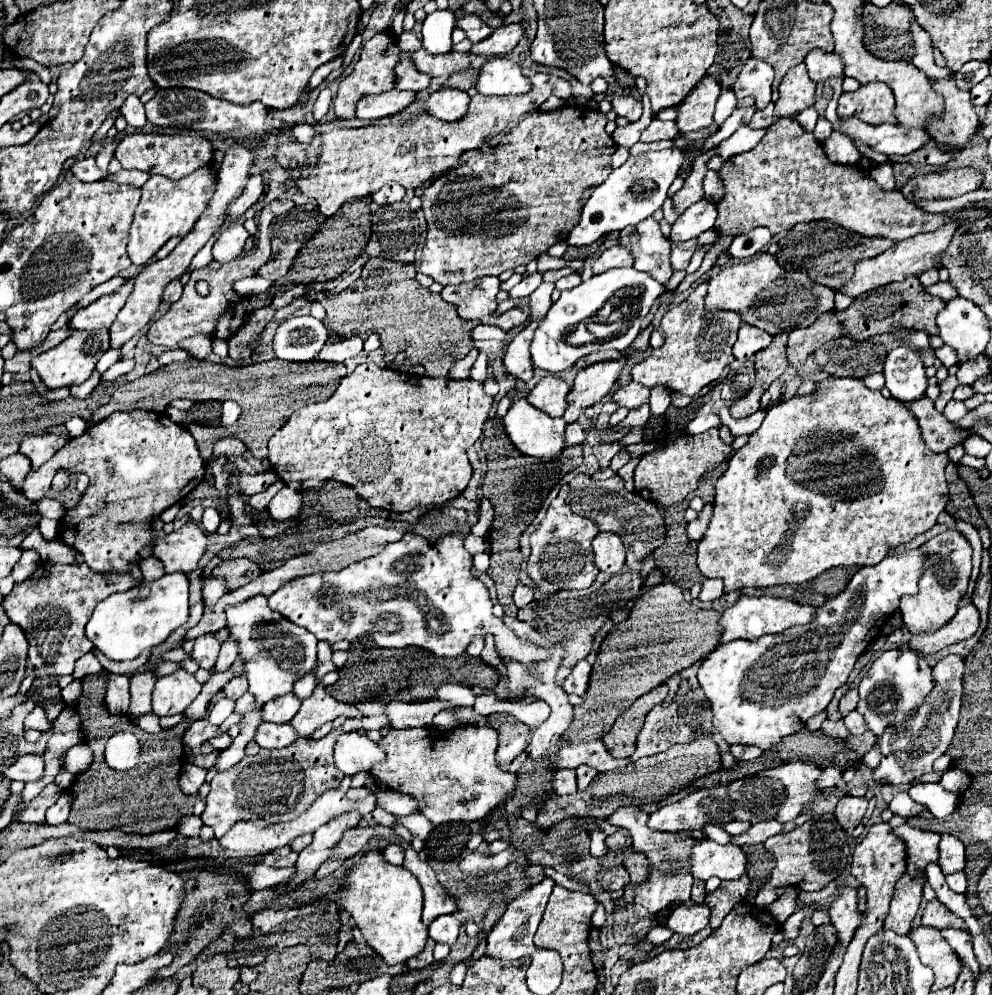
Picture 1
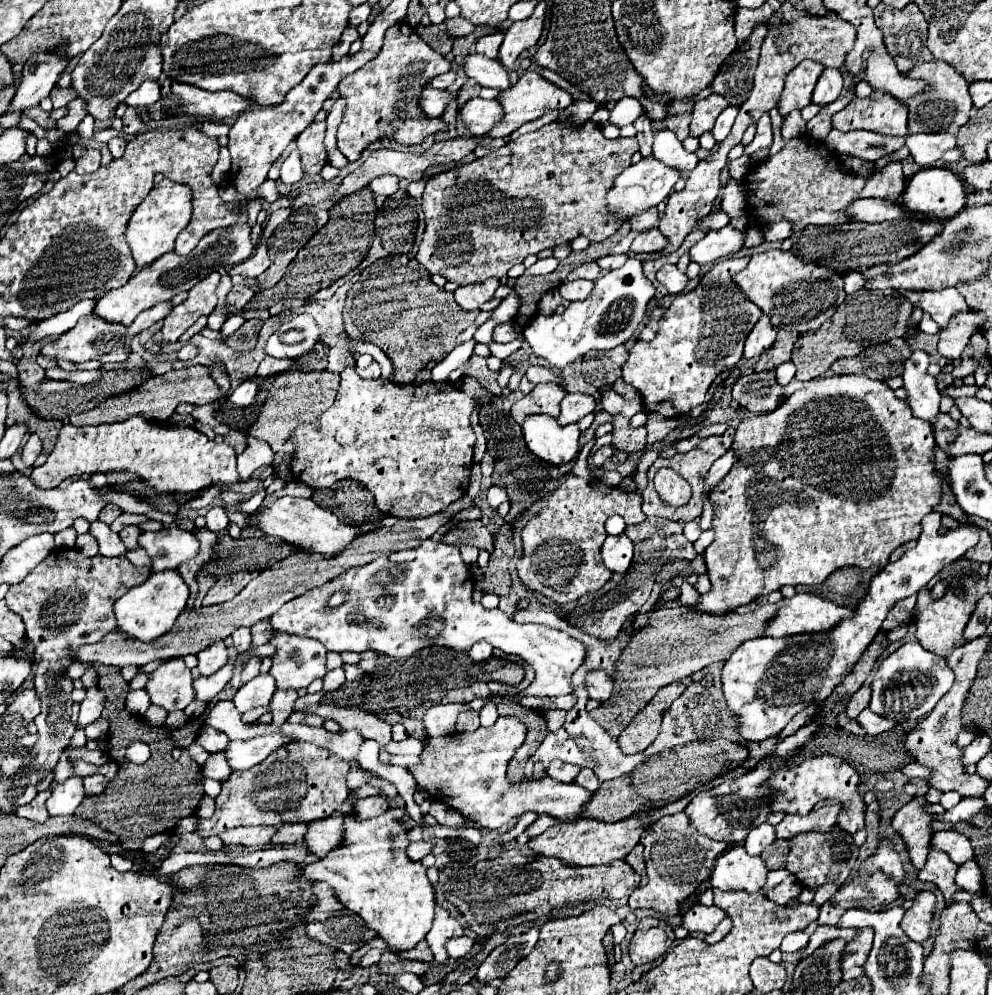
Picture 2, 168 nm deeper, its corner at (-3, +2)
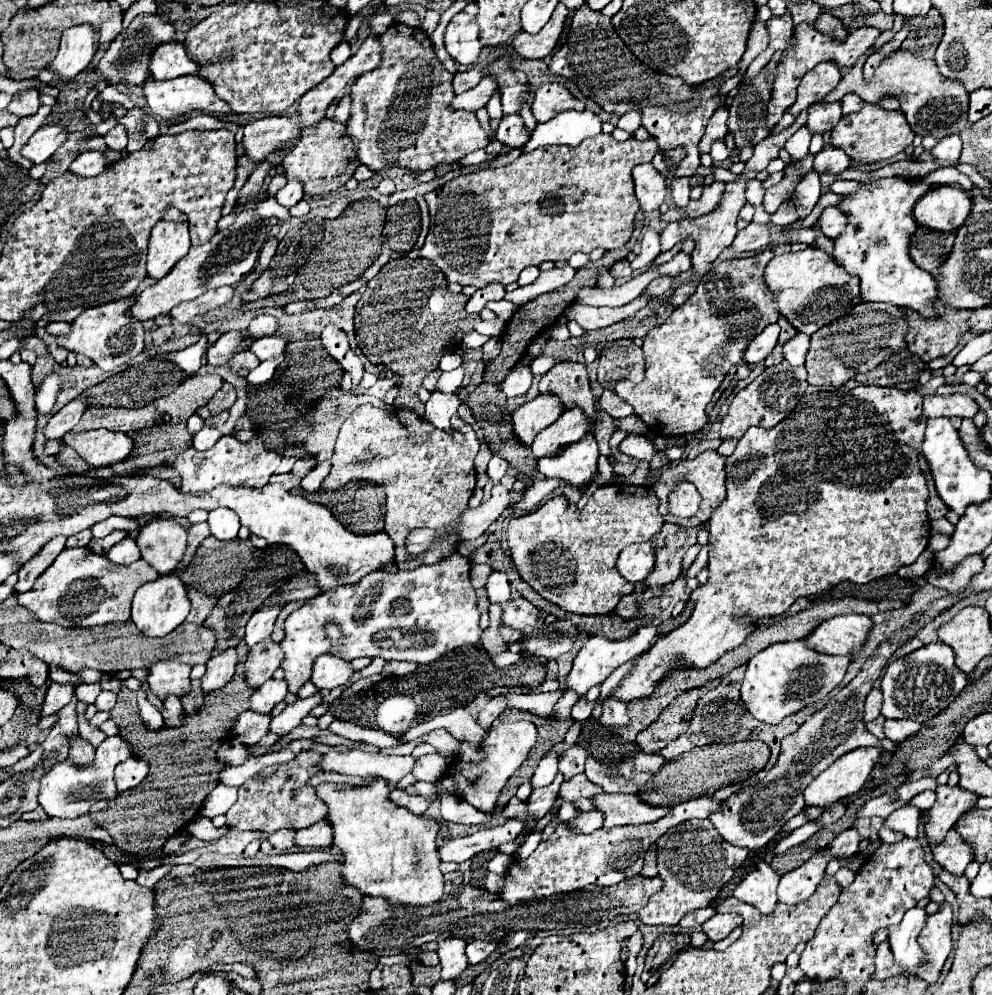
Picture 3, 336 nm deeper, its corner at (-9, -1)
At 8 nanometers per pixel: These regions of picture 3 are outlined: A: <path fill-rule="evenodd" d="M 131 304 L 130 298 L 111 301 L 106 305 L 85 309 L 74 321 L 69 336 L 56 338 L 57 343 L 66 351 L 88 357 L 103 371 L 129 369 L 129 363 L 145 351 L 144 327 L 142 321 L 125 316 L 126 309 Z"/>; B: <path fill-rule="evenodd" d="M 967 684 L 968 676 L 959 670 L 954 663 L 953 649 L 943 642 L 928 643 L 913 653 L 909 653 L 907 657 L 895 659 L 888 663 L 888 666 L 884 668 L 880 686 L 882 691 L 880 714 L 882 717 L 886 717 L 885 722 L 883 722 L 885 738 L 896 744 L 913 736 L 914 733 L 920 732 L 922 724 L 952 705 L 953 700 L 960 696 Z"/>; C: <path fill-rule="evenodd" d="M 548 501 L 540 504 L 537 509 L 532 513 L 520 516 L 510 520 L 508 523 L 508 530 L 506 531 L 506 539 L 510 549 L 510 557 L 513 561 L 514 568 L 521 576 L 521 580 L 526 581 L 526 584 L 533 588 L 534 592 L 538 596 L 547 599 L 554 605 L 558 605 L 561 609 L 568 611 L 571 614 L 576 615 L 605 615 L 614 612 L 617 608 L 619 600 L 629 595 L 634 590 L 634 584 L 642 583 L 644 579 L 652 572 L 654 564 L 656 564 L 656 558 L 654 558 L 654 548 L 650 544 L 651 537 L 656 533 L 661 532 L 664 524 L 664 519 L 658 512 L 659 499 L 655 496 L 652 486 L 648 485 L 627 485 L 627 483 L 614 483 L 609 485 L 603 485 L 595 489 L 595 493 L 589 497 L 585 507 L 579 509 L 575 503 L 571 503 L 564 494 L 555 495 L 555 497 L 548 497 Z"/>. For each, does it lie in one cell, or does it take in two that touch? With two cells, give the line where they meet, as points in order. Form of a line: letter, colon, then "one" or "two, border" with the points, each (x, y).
A: one
B: two, border (886, 719), (908, 718), (916, 720), (921, 724)
C: two, border (649, 541), (631, 543), (616, 557), (616, 569), (633, 584)

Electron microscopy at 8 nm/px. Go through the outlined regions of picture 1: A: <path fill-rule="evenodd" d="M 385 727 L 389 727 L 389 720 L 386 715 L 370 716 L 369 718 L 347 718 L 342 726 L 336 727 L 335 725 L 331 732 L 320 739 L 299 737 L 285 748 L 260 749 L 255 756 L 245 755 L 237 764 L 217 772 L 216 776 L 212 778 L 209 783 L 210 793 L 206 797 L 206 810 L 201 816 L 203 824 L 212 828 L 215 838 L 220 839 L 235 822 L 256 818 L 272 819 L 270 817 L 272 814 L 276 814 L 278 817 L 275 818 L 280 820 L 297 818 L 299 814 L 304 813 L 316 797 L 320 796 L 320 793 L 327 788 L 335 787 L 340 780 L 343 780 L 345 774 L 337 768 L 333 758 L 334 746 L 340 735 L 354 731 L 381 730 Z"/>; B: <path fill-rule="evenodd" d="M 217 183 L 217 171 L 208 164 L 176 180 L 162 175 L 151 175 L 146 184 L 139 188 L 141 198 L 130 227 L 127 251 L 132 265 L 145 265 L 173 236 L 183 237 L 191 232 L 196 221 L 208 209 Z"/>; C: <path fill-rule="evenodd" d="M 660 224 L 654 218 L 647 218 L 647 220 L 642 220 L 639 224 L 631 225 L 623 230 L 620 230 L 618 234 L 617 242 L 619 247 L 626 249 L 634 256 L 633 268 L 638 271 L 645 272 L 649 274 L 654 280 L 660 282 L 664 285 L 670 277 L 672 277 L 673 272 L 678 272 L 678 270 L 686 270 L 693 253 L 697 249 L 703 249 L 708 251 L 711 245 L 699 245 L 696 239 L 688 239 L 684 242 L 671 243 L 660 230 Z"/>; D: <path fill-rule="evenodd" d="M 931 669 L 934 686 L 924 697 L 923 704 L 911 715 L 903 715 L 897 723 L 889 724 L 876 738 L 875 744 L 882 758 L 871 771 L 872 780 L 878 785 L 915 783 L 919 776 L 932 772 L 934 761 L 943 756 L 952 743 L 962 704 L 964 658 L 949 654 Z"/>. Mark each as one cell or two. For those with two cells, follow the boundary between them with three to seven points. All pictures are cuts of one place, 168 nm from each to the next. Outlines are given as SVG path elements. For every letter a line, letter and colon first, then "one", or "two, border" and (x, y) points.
A: one
B: one
C: two, border (671, 243), (668, 254), (673, 271)
D: one

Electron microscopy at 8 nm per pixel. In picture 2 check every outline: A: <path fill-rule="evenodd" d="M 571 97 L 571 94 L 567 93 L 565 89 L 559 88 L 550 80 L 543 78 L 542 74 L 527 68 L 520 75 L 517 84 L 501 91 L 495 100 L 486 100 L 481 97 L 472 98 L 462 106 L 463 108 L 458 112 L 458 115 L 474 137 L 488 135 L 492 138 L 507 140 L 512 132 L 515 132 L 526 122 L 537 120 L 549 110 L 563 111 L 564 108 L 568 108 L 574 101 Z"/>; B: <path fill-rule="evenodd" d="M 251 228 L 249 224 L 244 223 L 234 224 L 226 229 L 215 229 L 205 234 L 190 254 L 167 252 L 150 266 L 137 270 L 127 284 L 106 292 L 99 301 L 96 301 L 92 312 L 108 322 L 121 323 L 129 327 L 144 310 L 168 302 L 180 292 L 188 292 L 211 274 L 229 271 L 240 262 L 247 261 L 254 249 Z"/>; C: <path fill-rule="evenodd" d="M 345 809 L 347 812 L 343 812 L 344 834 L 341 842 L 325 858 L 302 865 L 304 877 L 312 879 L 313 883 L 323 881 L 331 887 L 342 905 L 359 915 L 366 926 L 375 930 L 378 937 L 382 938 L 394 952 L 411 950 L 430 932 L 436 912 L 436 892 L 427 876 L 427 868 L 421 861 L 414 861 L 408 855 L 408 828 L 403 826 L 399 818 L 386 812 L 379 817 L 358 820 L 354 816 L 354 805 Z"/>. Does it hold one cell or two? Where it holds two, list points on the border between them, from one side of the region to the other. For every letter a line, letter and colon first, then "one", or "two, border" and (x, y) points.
A: two, border (497, 99), (503, 110), (502, 118), (488, 134)
B: one
C: one

